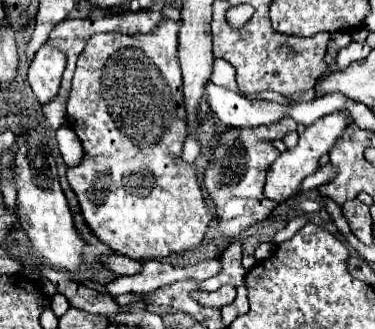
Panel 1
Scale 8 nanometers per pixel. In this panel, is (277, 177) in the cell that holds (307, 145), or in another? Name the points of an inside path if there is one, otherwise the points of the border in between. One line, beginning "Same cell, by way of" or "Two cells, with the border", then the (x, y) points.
Same cell, by way of (296, 165)

